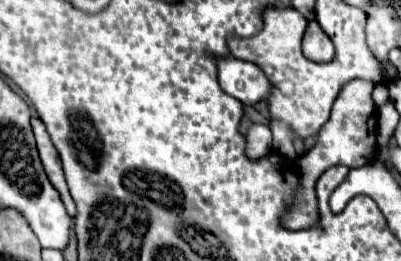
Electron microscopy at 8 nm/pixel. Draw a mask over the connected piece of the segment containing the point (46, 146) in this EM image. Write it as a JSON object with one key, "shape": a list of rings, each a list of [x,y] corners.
{"shape":[[[36,113],[32,115],[32,121],[30,121],[30,123],[32,123],[32,131],[34,131],[34,137],[36,137],[36,147],[38,147],[42,165],[44,165],[44,169],[46,169],[46,175],[48,175],[50,183],[60,191],[68,215],[74,217],[74,215],[76,215],[76,205],[74,205],[74,201],[72,201],[72,197],[70,197],[70,191],[68,191],[68,185],[66,185],[66,179],[64,179],[64,171],[62,171],[62,163],[60,163],[58,151],[56,151],[56,147],[52,145],[50,135],[46,133],[44,123],[40,121],[40,117],[38,117]]]}

